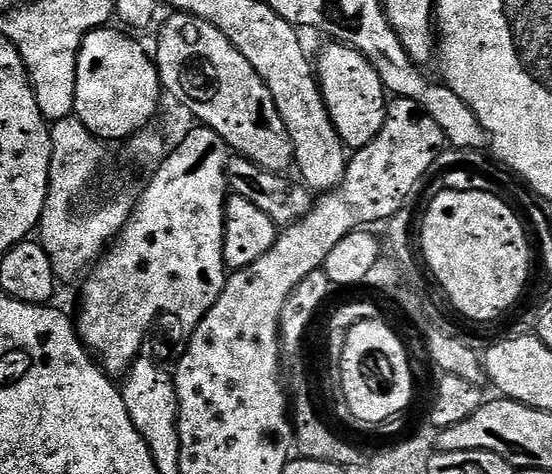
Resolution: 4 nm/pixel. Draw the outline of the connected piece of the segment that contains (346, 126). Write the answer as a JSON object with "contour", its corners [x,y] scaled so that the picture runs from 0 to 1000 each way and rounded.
{"contour":[[[600,86],[574,124],[574,165],[585,196],[585,211],[600,241],[611,281],[621,291],[621,308],[649,314],[668,306],[701,245],[705,203],[694,190],[694,173],[685,154],[668,137],[654,112],[630,99],[620,86]]]}

